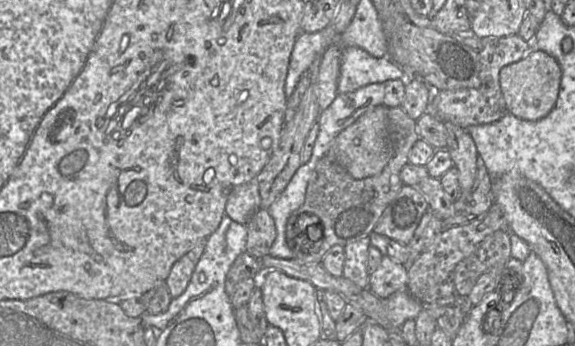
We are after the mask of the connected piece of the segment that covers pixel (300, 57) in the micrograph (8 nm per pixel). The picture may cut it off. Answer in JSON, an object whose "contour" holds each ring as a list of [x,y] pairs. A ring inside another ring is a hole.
{"contour":[[[329,26],[315,33],[301,32],[296,39],[290,57],[285,81],[285,94],[291,96],[302,75],[310,69],[314,61],[321,57],[332,45],[339,42],[339,35]]]}

